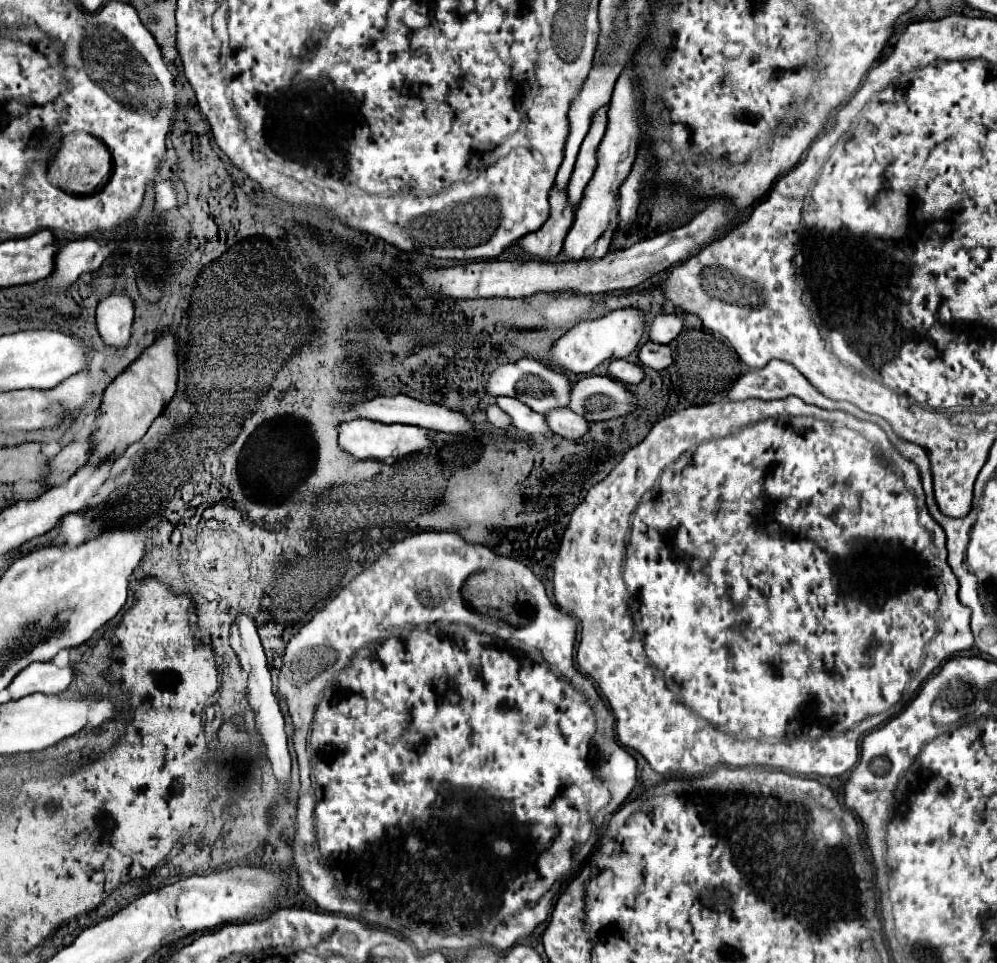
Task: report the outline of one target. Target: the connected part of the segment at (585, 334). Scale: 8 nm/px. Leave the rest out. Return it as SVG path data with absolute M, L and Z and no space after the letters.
M617 309L607 313L605 317L593 321L581 321L573 329L569 329L561 339L551 347L551 363L559 365L565 371L575 375L591 373L597 365L607 359L623 359L637 349L637 343L643 333L645 315L639 309Z

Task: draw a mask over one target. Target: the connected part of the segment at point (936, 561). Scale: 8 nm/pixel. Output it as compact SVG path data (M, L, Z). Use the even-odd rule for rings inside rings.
M783 399L772 401L724 400L699 405L699 407L693 405L693 407L675 411L669 417L655 423L653 429L649 431L649 435L639 445L631 447L625 453L625 457L621 459L621 463L603 481L599 481L595 487L591 487L591 491L587 493L583 503L577 505L577 509L573 511L573 515L569 519L569 525L563 535L563 543L561 543L555 563L553 563L555 601L565 613L573 615L581 625L581 643L577 649L579 671L583 675L587 675L589 679L593 679L595 685L599 687L599 691L603 693L603 697L607 699L609 709L615 717L615 731L617 731L619 743L623 747L629 747L629 749L635 749L637 753L641 753L647 759L647 763L657 773L663 773L663 775L669 775L669 773L699 775L699 773L713 769L719 763L723 763L723 765L739 763L739 765L767 766L781 769L785 773L797 773L797 775L839 777L845 771L853 769L859 760L859 737L861 735L869 733L871 729L875 729L877 725L881 725L889 717L893 717L895 709L891 709L891 707L898 703L905 704L904 697L908 697L908 693L917 693L920 685L933 673L933 669L937 669L941 663L945 663L947 657L973 647L973 633L969 629L971 611L967 607L963 607L957 599L959 583L947 562L946 535L942 527L928 512L917 466L904 458L896 448L895 458L888 461L875 451L877 424L870 425L860 419L855 421L855 417L853 417L853 421L851 421L853 429L849 429L845 425L819 421L819 419L807 417L807 415L805 417L781 415L783 407L779 407L779 401L783 401ZM861 545L863 555L871 555L871 559L867 559L867 561L877 561L877 565L889 565L887 579L895 581L895 587L891 589L893 599L889 597L889 601L883 605L883 609L871 609L861 605L859 611L849 613L831 565L835 565L833 561L843 561L845 557L847 557L847 561L850 560L851 553L858 552L862 548ZM931 566L936 569L936 581L929 581L929 575L933 575Z

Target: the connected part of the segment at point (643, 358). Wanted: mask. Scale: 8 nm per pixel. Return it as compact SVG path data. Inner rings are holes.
M647 341L641 349L639 349L639 365L641 367L649 367L655 371L661 371L665 367L671 365L671 349L669 345L657 345Z

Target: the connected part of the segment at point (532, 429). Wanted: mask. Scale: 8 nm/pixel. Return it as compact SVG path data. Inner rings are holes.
M497 397L497 405L511 417L513 425L519 431L525 431L527 435L535 435L535 433L545 435L549 431L547 423L545 423L545 417L539 415L539 413L535 413L533 409L529 409L519 399L513 399L513 397Z

